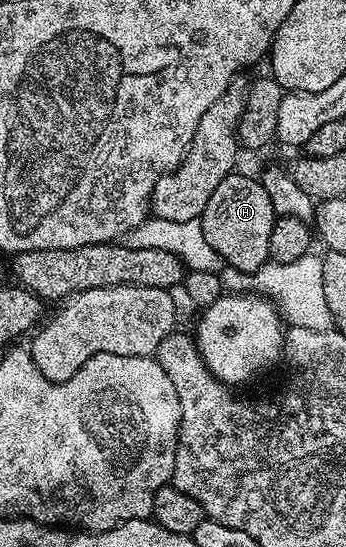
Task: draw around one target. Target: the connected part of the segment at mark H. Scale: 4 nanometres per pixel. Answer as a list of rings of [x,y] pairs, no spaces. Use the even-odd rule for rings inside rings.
[[[233,173],[218,185],[218,189],[214,189],[199,220],[206,241],[221,255],[225,264],[233,271],[251,273],[269,262],[270,237],[277,218],[263,182],[259,178]]]

